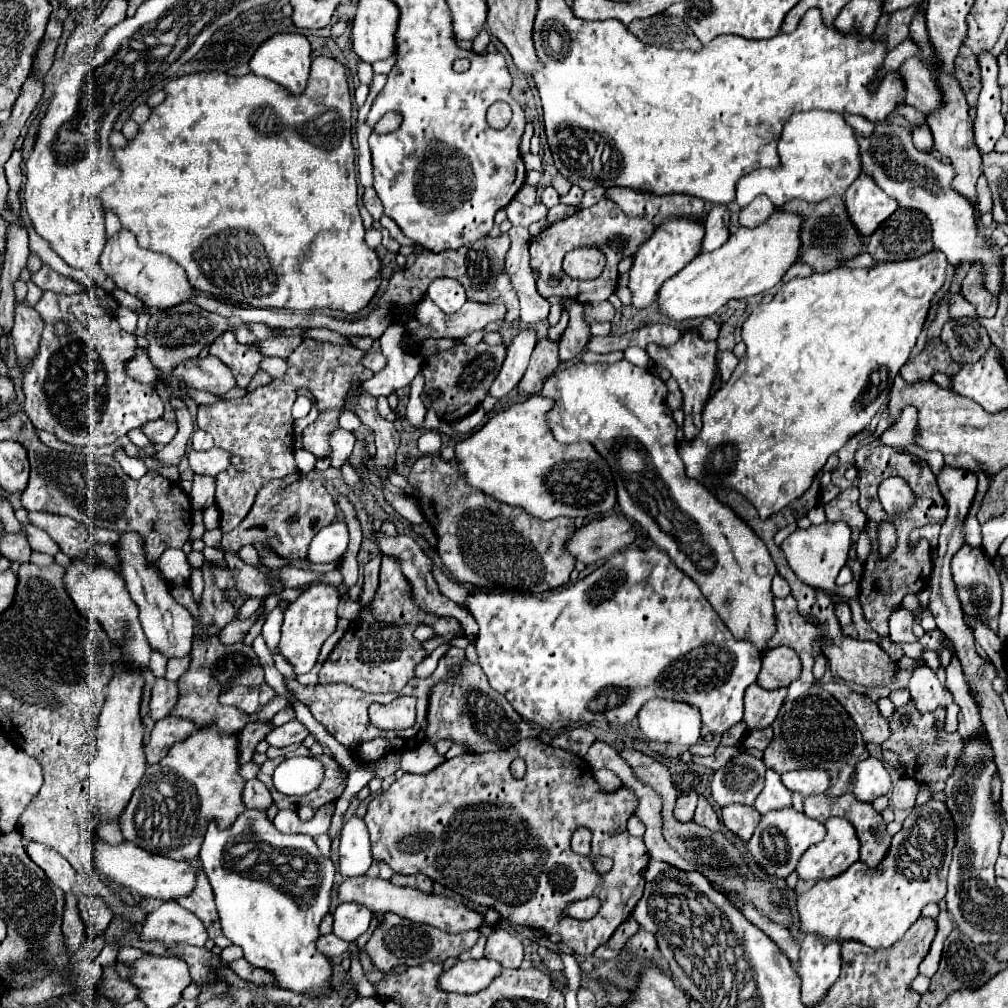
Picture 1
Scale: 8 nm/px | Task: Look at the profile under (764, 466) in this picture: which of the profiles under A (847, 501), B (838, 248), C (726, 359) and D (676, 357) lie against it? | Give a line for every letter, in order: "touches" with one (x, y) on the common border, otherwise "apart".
A: apart
B: touches (827, 270)
C: touches (731, 373)
D: touches (701, 420)

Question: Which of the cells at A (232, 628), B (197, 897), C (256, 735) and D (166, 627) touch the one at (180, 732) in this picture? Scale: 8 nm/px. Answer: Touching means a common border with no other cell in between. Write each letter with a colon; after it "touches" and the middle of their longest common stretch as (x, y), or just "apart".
A: apart
B: apart
C: apart
D: apart

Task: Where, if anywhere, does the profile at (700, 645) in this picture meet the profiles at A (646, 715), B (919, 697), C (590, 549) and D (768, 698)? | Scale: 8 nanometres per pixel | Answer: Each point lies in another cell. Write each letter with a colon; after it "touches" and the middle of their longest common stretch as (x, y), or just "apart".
A: touches (675, 700)
B: apart
C: touches (618, 552)
D: touches (743, 699)

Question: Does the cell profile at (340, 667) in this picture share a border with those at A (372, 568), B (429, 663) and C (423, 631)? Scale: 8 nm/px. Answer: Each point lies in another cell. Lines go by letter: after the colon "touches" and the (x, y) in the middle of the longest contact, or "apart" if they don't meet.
A: touches (378, 583)
B: touches (417, 665)
C: touches (428, 625)

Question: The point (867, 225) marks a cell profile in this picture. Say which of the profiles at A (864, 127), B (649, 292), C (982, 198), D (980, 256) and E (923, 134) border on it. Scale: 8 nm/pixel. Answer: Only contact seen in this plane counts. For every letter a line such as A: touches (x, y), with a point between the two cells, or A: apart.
A: apart
B: apart
C: apart
D: touches (881, 188)
E: apart

